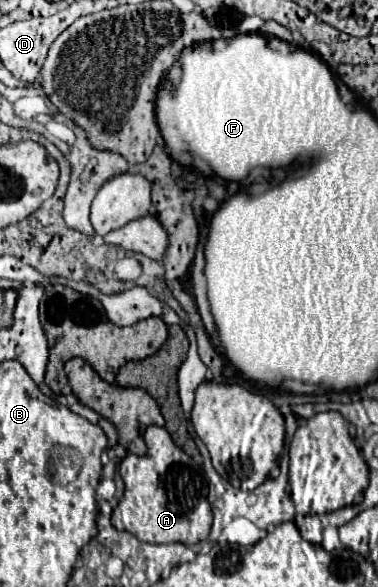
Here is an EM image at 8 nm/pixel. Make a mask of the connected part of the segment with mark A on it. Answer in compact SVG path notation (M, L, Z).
M151 425L145 431L145 443L147 443L147 455L139 457L129 454L125 459L121 459L119 473L125 481L125 495L114 508L111 521L117 530L129 531L133 533L139 541L145 543L185 543L193 545L209 537L211 523L213 523L213 513L211 505L207 501L207 475L199 465L193 463L193 459L183 453L171 439L165 427Z

